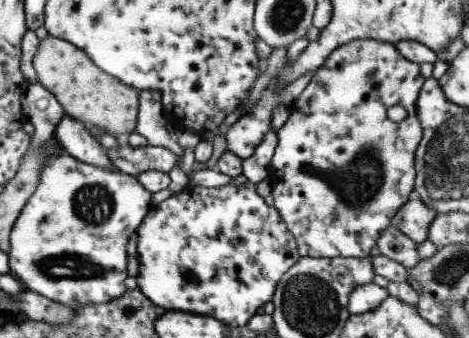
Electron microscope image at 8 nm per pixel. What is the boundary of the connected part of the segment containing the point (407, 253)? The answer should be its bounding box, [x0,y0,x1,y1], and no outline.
[376,229,420,269]

